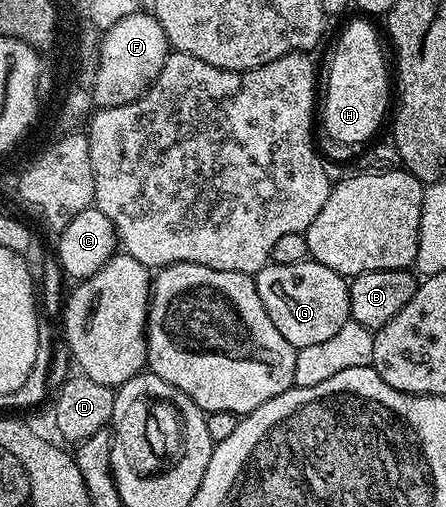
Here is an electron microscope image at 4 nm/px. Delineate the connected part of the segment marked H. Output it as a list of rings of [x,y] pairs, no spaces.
[[[370,20],[351,21],[339,33],[335,41],[335,50],[331,53],[331,62],[327,65],[327,94],[321,97],[321,121],[323,129],[335,141],[343,145],[359,145],[370,142],[375,132],[383,125],[383,120],[388,120],[387,104],[393,101],[393,77],[387,74],[389,57],[383,54],[383,45],[379,42],[379,33],[370,25]]]

